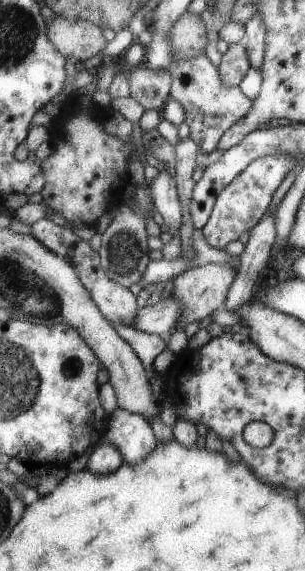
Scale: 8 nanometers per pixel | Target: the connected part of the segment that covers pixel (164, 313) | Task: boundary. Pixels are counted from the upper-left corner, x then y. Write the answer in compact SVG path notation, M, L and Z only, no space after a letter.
M171 294L166 300L140 308L131 325L141 332L163 336L179 325L182 314L183 308Z

